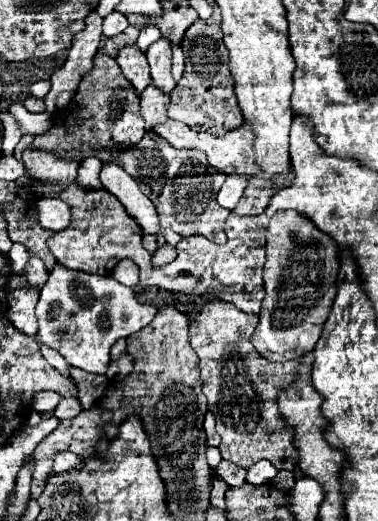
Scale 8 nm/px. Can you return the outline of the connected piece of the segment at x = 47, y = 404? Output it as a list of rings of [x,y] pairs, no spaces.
[[[40,391],[34,396],[34,410],[38,410],[40,414],[50,414],[60,402],[60,394],[54,391]]]

